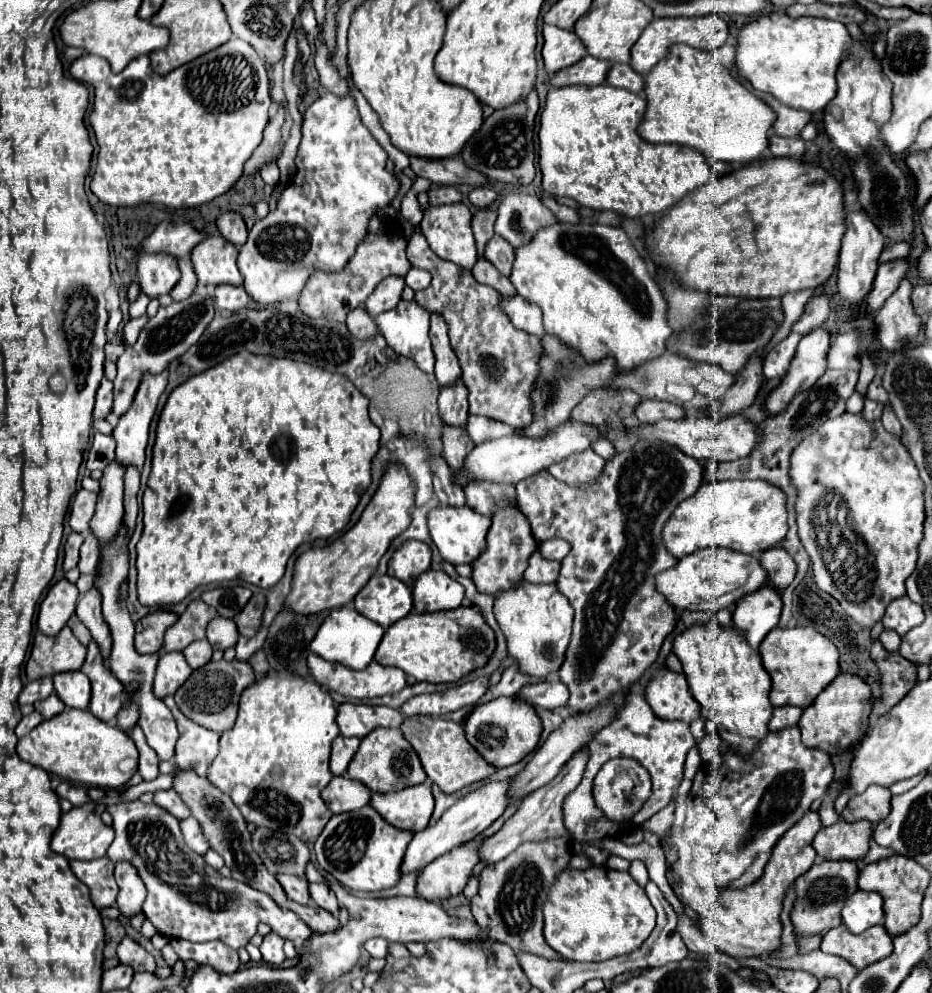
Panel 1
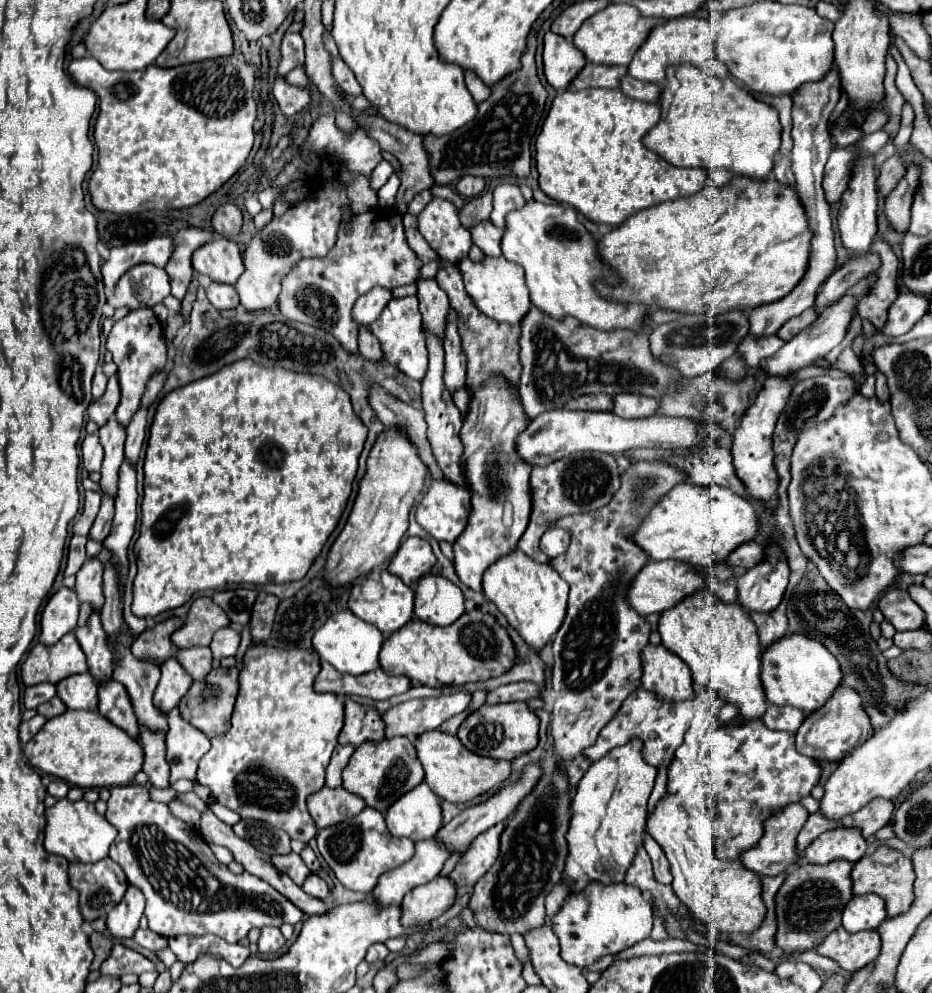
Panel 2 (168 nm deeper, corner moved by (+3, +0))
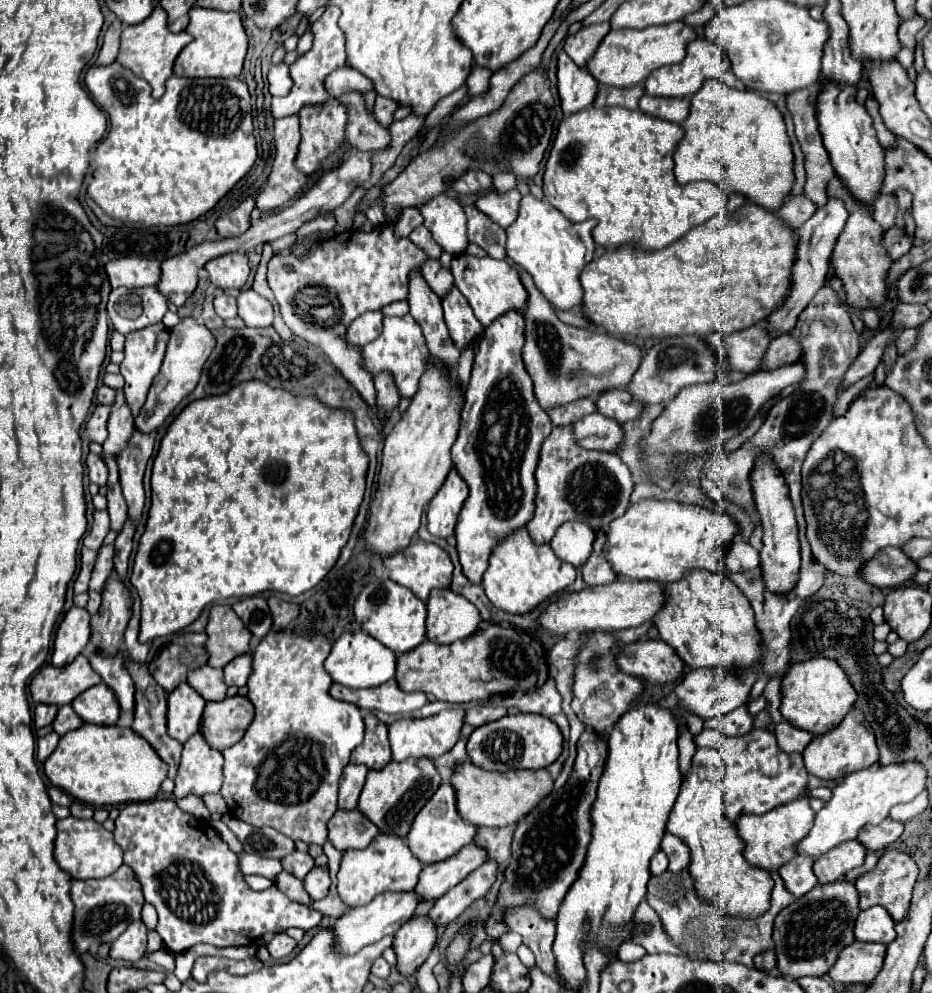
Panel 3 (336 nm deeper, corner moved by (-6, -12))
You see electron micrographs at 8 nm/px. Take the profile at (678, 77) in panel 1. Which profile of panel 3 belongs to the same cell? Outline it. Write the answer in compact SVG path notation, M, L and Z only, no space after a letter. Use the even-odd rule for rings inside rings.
M707 79L703 87L691 97L687 119L681 123L685 135L675 149L675 177L681 185L691 181L713 181L727 195L743 193L749 201L767 209L779 209L793 187L793 153L785 133L785 121L779 109L755 91L737 91L723 85L719 79Z

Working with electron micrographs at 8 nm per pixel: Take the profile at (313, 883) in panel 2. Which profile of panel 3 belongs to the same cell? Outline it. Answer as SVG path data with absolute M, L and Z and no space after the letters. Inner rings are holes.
M313 867L307 873L303 883L305 883L305 891L309 893L309 897L313 901L319 901L319 899L323 899L329 893L329 873L327 873L327 869Z

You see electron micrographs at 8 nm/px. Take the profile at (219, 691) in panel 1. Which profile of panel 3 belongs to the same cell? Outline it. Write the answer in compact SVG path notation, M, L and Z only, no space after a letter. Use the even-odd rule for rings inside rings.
M233 695L223 701L209 701L201 719L201 733L205 741L223 751L243 739L253 721L253 703L247 697Z

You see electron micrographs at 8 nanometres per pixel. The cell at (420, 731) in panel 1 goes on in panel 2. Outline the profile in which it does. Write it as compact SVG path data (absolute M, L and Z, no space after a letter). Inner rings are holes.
M428 731L426 735L418 737L414 741L418 759L424 765L426 771L426 783L430 783L430 789L444 801L450 803L468 803L478 795L488 793L490 789L500 787L512 773L512 761L498 761L490 757L478 757L470 753L458 737L442 733L442 731Z

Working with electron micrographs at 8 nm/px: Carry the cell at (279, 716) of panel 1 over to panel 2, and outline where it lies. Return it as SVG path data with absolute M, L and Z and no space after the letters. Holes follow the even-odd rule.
M252 643L238 675L240 693L232 713L232 729L212 737L212 749L198 767L198 781L212 791L220 805L236 811L244 819L258 819L284 829L292 839L300 839L302 843L308 843L318 833L306 809L306 797L324 787L324 771L344 725L342 699L334 693L316 693L312 687L318 671L320 659L314 649L276 649L264 643Z

